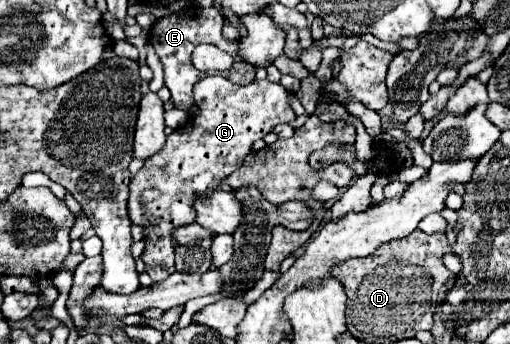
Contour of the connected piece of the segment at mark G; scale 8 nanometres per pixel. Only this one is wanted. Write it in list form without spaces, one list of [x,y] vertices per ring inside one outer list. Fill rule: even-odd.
[[[207,76],[195,84],[193,96],[199,106],[197,116],[191,116],[185,126],[169,134],[159,156],[145,160],[129,184],[129,218],[133,224],[145,226],[147,248],[141,260],[153,282],[161,282],[175,272],[173,248],[177,242],[171,234],[195,222],[193,202],[201,196],[211,196],[219,182],[243,164],[255,140],[269,134],[277,124],[295,120],[295,112],[287,104],[287,90],[267,80],[239,86],[221,76]]]

